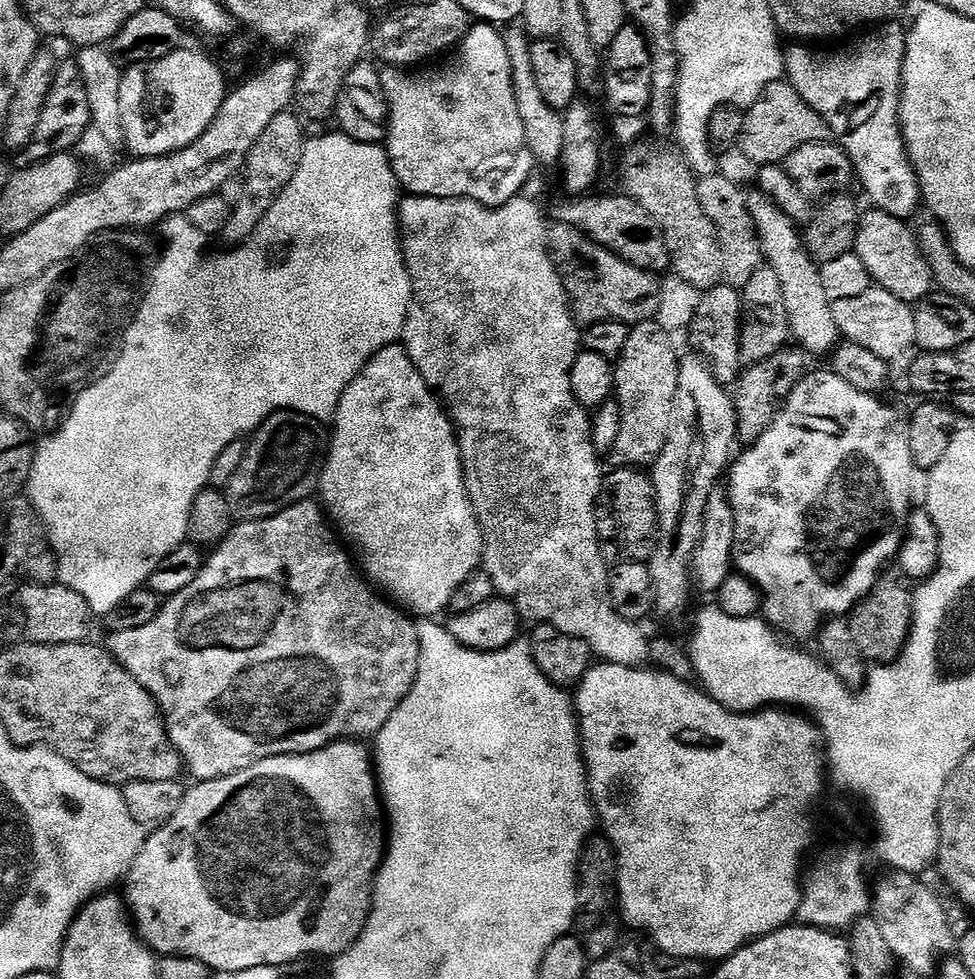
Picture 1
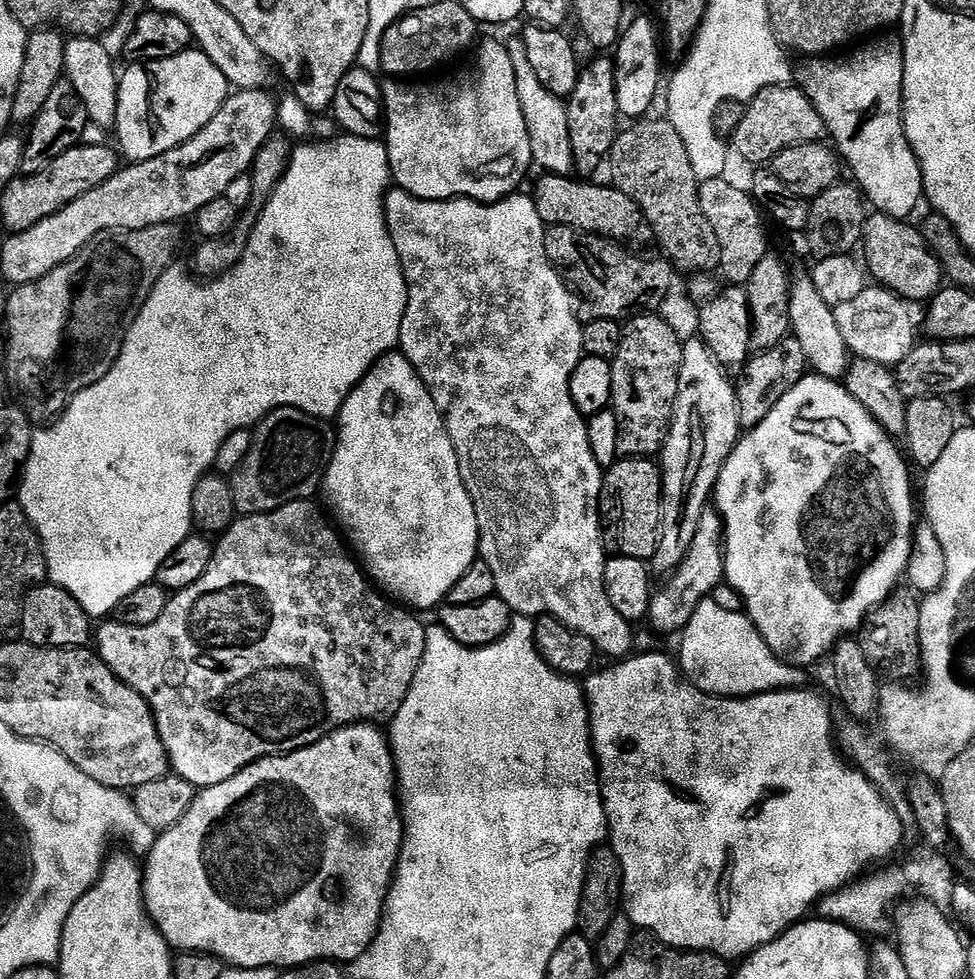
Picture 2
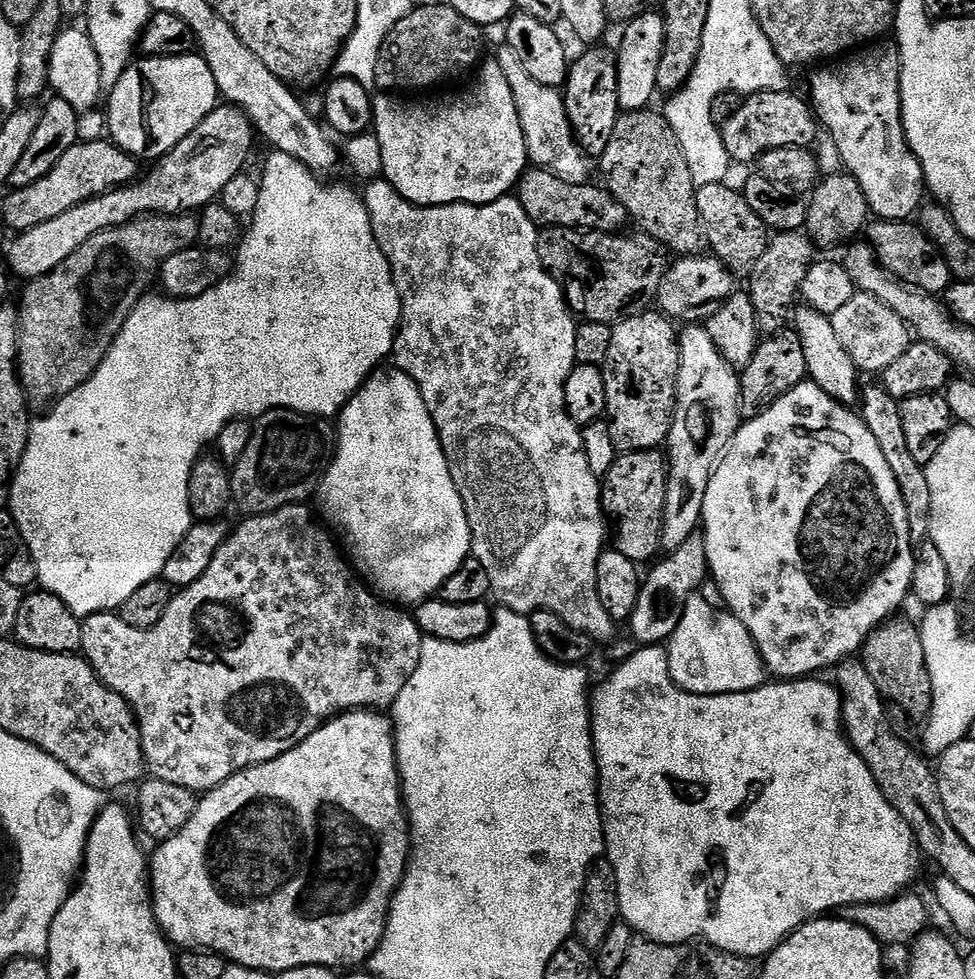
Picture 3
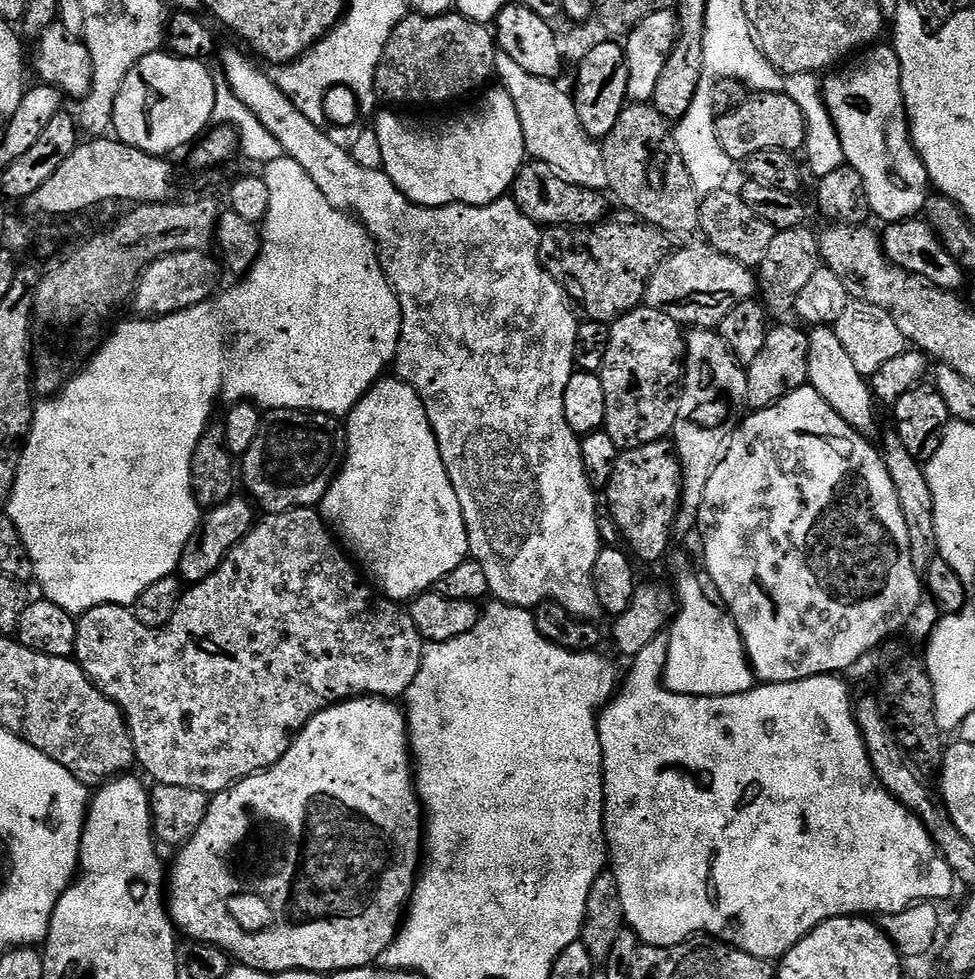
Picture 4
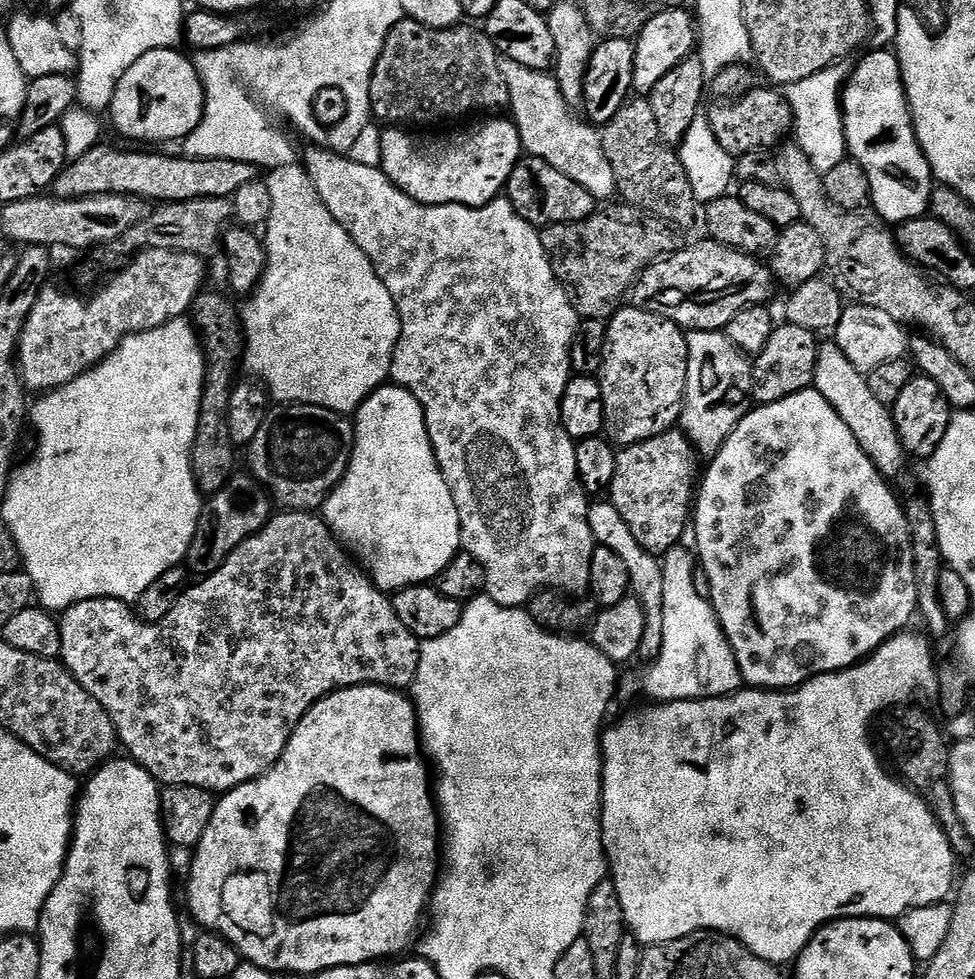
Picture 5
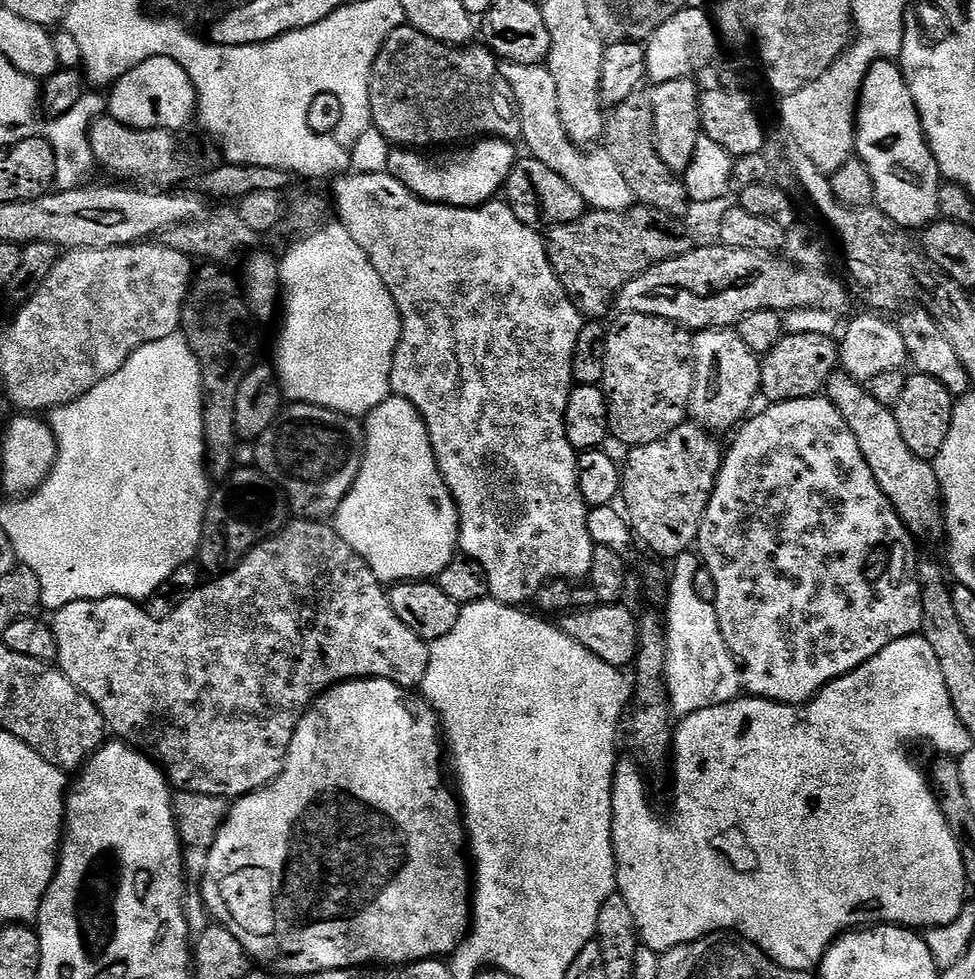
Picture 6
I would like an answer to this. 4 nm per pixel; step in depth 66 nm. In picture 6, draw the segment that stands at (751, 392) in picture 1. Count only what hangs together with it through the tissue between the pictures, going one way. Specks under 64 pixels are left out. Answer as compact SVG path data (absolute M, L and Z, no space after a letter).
M790 332L784 335L781 335L780 339L768 352L763 353L761 362L760 362L760 392L763 395L768 395L767 398L772 402L779 402L781 400L801 400L803 396L815 396L825 387L827 383L827 378L830 374L830 371L833 369L833 366L837 363L838 360L838 344L831 335L823 336L817 332Z

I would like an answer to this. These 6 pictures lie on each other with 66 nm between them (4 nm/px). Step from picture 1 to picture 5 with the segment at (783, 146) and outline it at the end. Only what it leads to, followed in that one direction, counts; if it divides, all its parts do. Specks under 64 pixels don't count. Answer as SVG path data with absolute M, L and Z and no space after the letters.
M758 86L742 98L723 104L714 104L709 114L706 114L707 122L714 130L718 144L722 146L722 150L726 150L734 158L751 152L775 149L785 139L783 136L793 131L791 103L786 99L785 93L784 96L780 93L783 91L772 86L767 87Z

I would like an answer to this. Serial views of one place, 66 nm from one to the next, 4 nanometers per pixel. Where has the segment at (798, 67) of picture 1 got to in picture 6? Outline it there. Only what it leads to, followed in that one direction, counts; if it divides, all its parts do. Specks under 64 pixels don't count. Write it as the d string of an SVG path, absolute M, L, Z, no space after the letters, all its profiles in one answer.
M875 60L868 67L860 85L860 95L856 106L856 142L855 155L870 170L870 178L874 182L875 207L881 208L895 224L905 230L921 229L937 219L937 192L942 183L940 167L932 156L932 148L928 145L928 137L920 121L920 113L910 94L908 80L904 70L896 60Z

